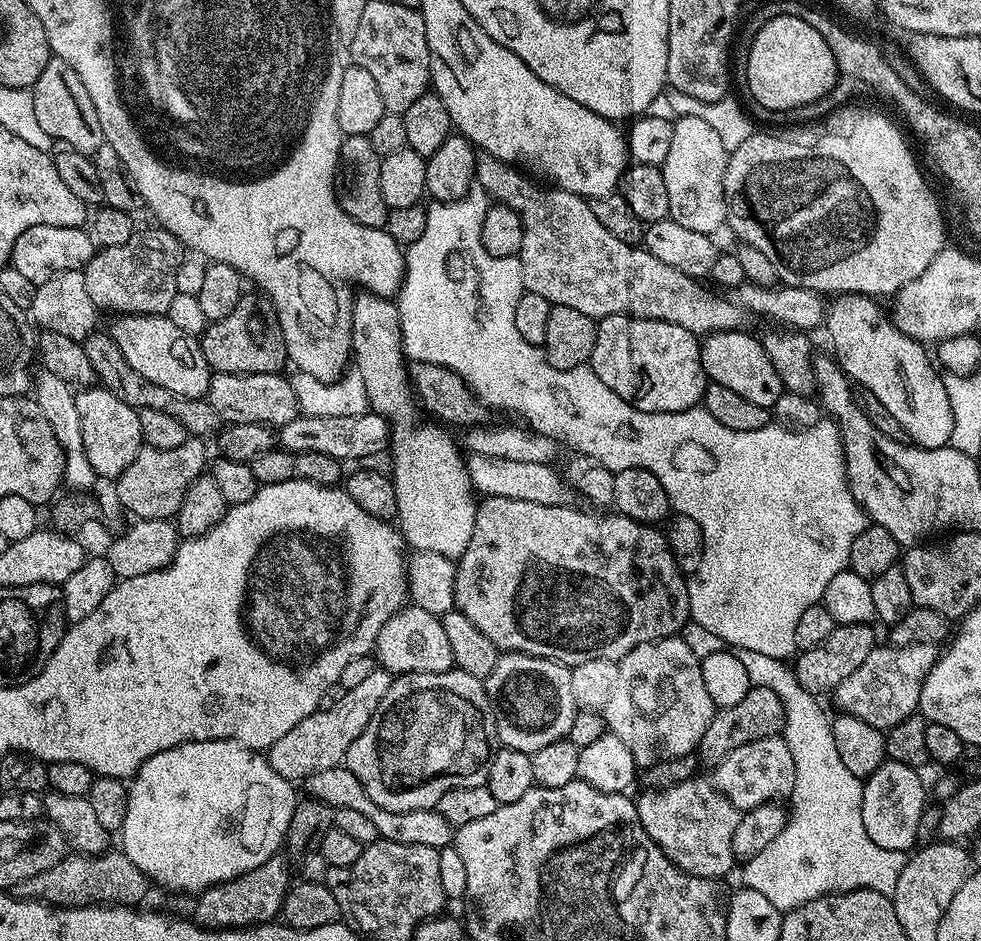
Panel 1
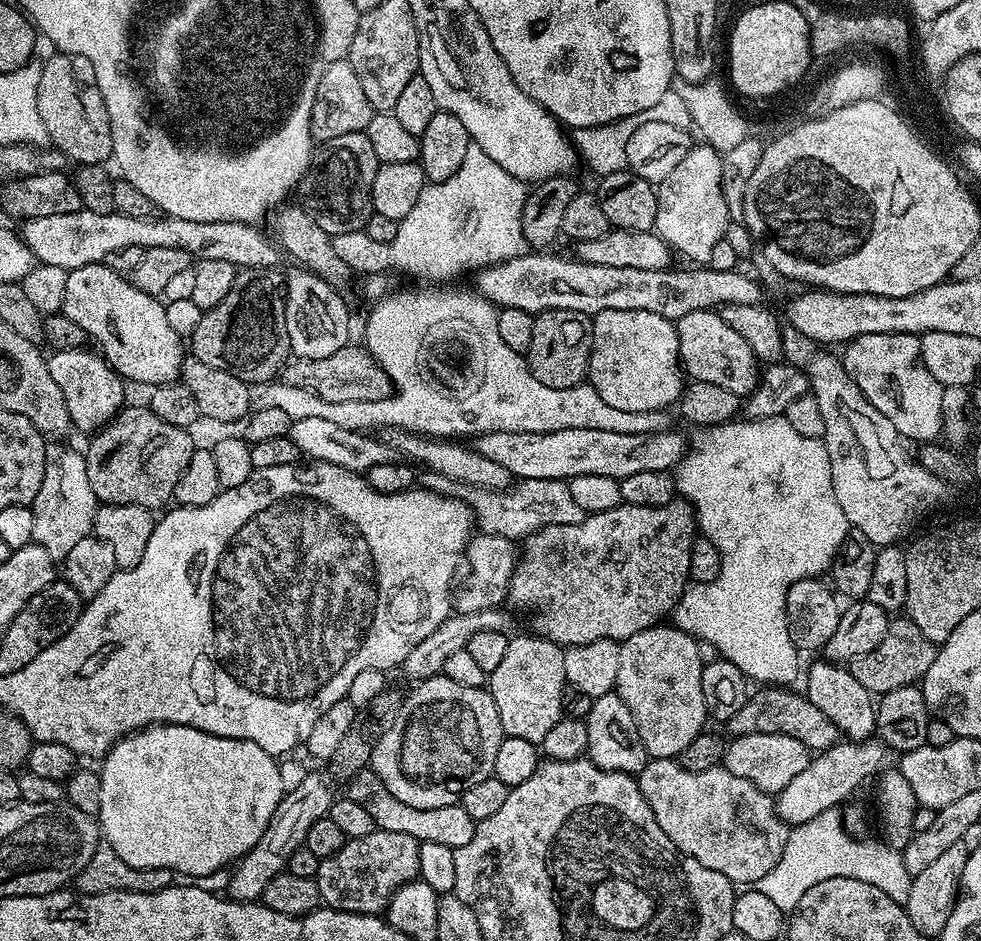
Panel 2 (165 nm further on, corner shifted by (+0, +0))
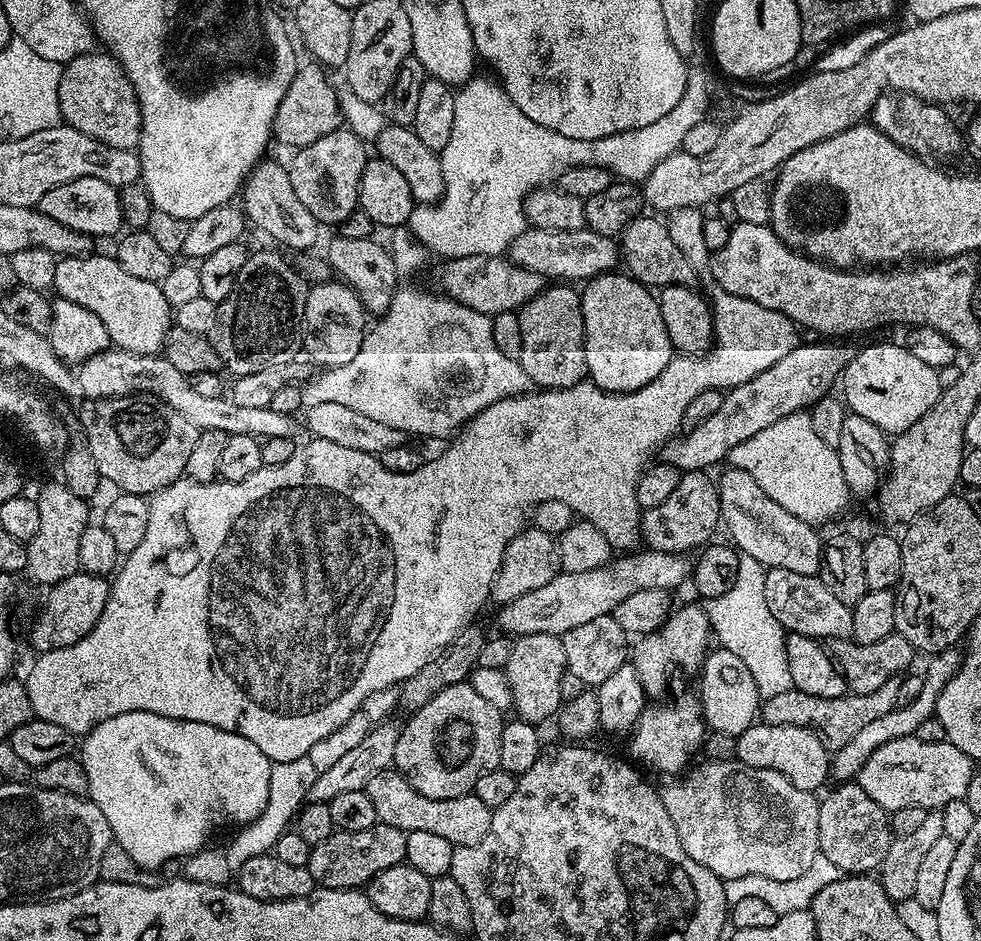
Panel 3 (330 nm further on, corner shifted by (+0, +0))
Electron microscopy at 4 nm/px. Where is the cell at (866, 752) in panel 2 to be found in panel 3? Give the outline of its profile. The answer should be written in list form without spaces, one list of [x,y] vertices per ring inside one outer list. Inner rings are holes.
[[[946,651],[933,655],[929,659],[932,661],[928,664],[928,677],[925,678],[924,685],[920,688],[920,693],[913,698],[912,704],[906,705],[907,703],[905,703],[903,706],[898,706],[894,710],[882,714],[874,722],[866,722],[866,726],[862,726],[857,732],[851,733],[850,738],[852,740],[845,739],[835,749],[834,755],[830,760],[830,772],[833,777],[837,776],[837,781],[851,781],[859,773],[860,767],[866,762],[866,758],[870,758],[870,754],[874,754],[874,750],[878,750],[878,746],[882,746],[886,742],[897,740],[898,738],[914,736],[918,730],[918,726],[922,726],[922,722],[933,719],[938,694],[942,690],[944,681],[948,679],[954,668],[952,655],[951,651]]]

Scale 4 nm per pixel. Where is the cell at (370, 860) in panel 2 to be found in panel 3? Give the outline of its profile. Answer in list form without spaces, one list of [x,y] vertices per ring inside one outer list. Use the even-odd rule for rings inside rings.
[[[377,823],[370,830],[357,832],[341,832],[330,834],[326,842],[312,845],[308,869],[316,885],[334,890],[363,889],[374,877],[382,874],[382,870],[390,870],[390,866],[405,863],[407,832],[398,830],[398,826],[386,826]]]

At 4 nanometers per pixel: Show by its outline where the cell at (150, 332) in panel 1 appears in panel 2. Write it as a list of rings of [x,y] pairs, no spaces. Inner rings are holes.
[[[103,262],[73,268],[66,278],[62,315],[82,326],[85,337],[97,340],[108,365],[125,381],[143,386],[171,384],[184,365],[182,338],[166,322],[164,304],[132,285],[127,275],[107,268]]]

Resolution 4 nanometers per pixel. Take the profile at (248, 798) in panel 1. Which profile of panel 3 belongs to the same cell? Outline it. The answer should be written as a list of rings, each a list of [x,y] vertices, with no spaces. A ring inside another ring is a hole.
[[[127,712],[126,714],[118,714],[118,718],[106,718],[106,722],[94,726],[91,732],[83,737],[78,748],[78,759],[86,770],[88,796],[98,806],[98,810],[102,810],[102,814],[106,814],[106,822],[110,822],[113,841],[120,844],[122,850],[126,850],[126,854],[130,854],[130,858],[134,858],[134,862],[138,862],[138,866],[149,870],[160,870],[163,864],[168,864],[171,860],[178,859],[177,861],[179,861],[181,858],[187,858],[193,853],[199,852],[209,843],[207,842],[208,835],[215,828],[222,827],[223,824],[236,824],[235,826],[251,824],[253,820],[263,814],[270,794],[273,761],[268,760],[266,754],[262,754],[262,750],[258,750],[258,746],[254,746],[254,742],[233,732],[218,730],[209,724],[175,720],[149,712]]]

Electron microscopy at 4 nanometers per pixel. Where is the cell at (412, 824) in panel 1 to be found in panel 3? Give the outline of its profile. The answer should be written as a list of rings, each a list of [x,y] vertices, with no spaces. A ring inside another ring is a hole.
[[[395,770],[379,772],[370,778],[367,792],[370,794],[370,803],[374,806],[374,814],[379,823],[386,826],[398,826],[403,832],[427,830],[446,838],[453,846],[478,846],[482,838],[490,830],[493,809],[482,802],[475,794],[459,796],[458,798],[426,798],[426,794],[418,794],[414,786]]]

